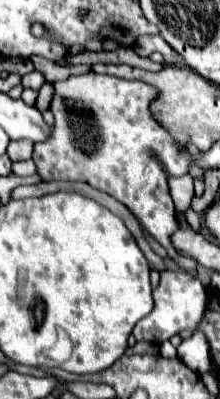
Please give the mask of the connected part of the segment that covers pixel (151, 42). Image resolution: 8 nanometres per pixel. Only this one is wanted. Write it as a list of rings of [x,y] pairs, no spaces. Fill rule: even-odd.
[[[143,35],[141,39],[137,39],[133,51],[139,57],[149,57],[151,53],[159,51],[165,57],[165,63],[177,63],[179,61],[179,55],[163,41],[161,35]]]

